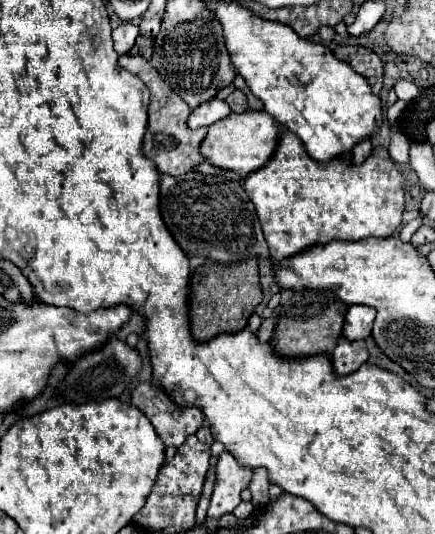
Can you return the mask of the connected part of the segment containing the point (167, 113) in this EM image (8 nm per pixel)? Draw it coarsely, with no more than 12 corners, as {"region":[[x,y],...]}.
{"region":[[151,62],[119,66],[151,90],[143,152],[161,174],[181,176],[205,162],[207,128],[191,130],[191,108]]}

